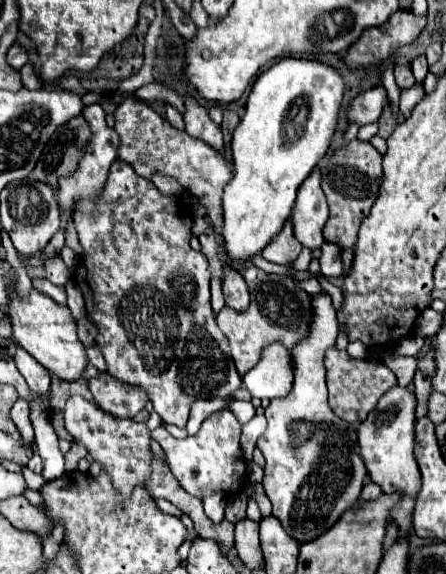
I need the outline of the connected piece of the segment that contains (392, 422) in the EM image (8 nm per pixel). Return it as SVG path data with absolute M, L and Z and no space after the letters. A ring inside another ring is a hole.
M400 385L384 393L376 409L358 427L360 457L364 459L372 481L378 483L384 493L394 493L396 489L404 493L402 503L396 505L396 511L392 513L404 535L410 529L414 499L420 491L420 469L414 457L414 427L416 427L416 397L408 387Z

